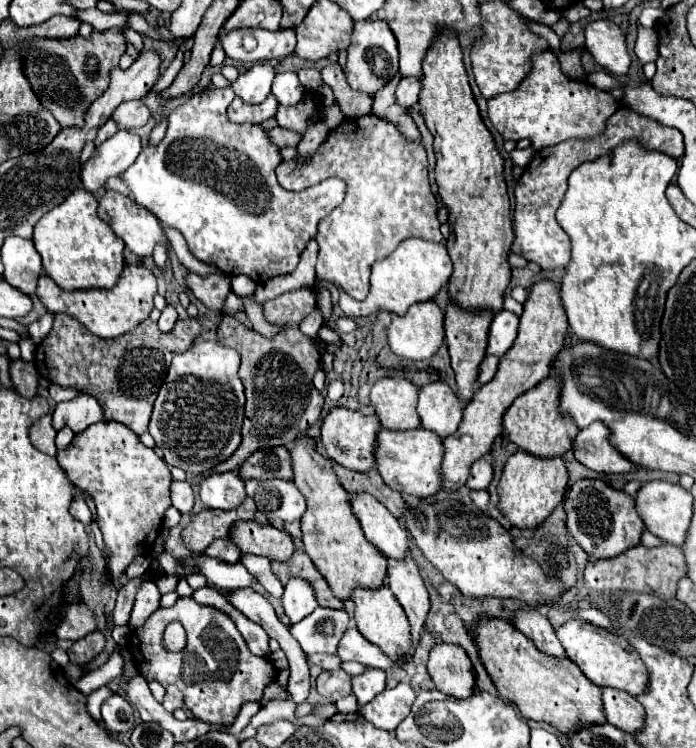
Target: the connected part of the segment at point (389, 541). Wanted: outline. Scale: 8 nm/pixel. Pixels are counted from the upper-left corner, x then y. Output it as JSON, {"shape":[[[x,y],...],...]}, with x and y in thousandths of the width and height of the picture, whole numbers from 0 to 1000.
{"shape":[[[506,663],[506,684],[517,695],[529,725],[555,746],[583,749],[589,743],[589,722],[580,703],[537,663]]]}

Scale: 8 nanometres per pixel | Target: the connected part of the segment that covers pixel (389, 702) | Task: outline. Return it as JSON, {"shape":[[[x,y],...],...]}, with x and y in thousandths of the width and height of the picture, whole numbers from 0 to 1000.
{"shape":[[[572,914],[569,920],[555,920],[540,936],[517,944],[517,955],[534,965],[540,973],[566,976],[589,952],[598,925],[589,914]]]}

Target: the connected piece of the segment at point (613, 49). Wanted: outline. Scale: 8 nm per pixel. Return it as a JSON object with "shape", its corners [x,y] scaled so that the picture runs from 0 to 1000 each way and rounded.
{"shape":[[[856,27],[842,35],[842,67],[882,102],[902,99],[905,72],[894,40],[876,27]]]}

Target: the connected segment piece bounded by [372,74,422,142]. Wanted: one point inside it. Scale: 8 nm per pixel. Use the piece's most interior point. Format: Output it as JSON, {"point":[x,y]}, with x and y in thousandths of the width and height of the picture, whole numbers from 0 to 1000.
{"point":[553,143]}

